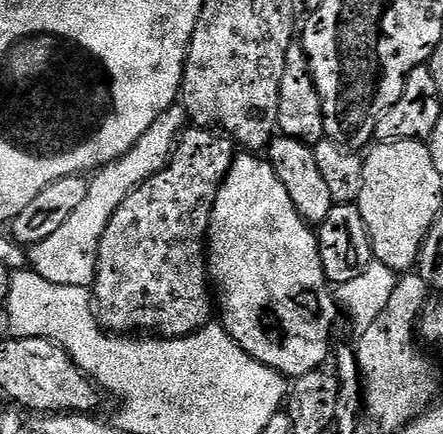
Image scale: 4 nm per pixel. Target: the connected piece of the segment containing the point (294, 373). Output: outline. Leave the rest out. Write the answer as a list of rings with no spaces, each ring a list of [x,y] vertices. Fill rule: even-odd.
[[[255,152],[236,153],[233,164],[217,192],[217,200],[213,204],[213,216],[209,220],[209,232],[207,233],[207,272],[209,281],[213,287],[214,297],[217,299],[217,310],[223,313],[221,324],[229,332],[229,336],[249,356],[256,358],[261,364],[273,368],[278,374],[294,380],[305,376],[309,372],[320,369],[323,362],[328,361],[329,355],[333,350],[331,344],[331,317],[337,314],[337,298],[333,293],[333,287],[327,281],[325,268],[321,268],[321,252],[319,251],[319,239],[316,231],[303,219],[293,208],[293,200],[289,200],[289,192],[285,192],[285,184],[277,176],[277,172],[271,167],[266,157],[260,156]]]

